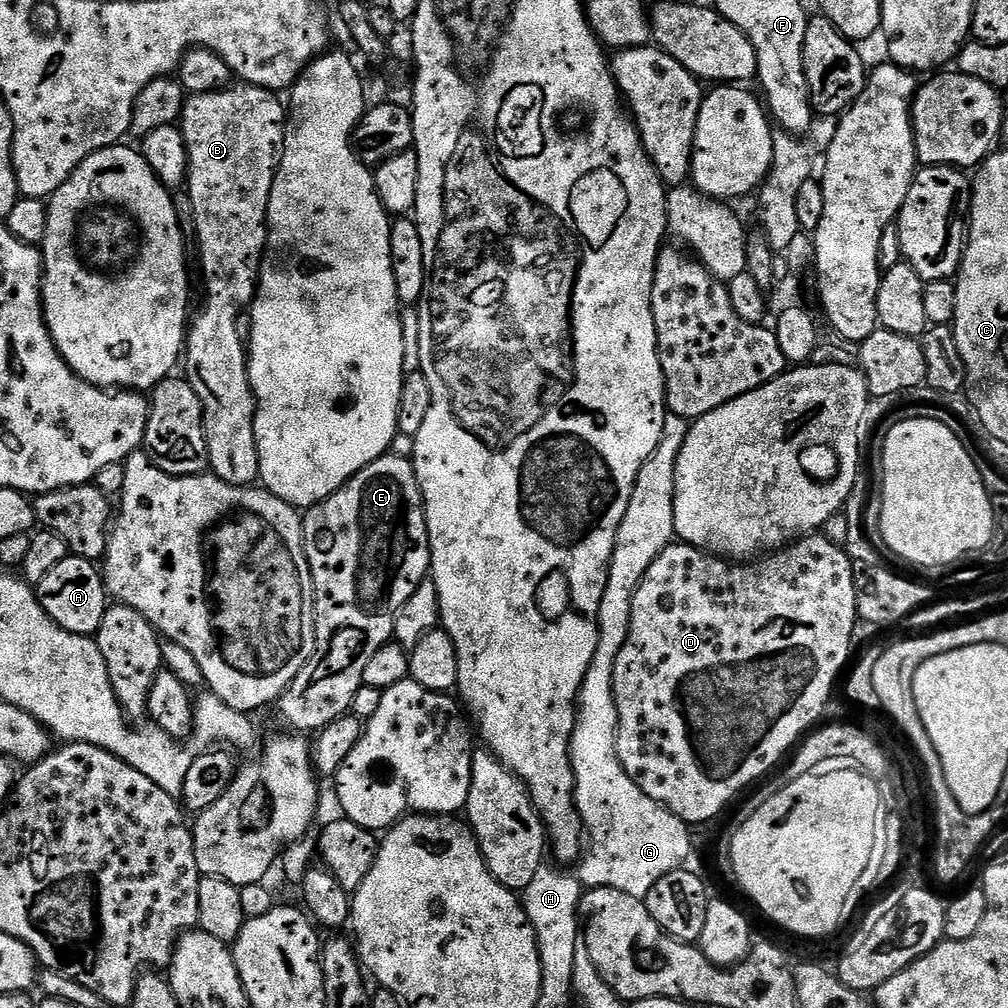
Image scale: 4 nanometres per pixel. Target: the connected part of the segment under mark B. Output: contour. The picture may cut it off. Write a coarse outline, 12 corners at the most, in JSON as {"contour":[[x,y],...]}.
{"contour":[[193,95],[188,151],[204,305],[186,378],[211,475],[260,480],[251,309],[286,104]]}

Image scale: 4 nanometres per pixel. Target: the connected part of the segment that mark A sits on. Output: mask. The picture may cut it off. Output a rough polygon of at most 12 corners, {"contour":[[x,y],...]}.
{"contour":[[69,554],[35,585],[62,630],[95,637],[110,597],[101,569]]}

